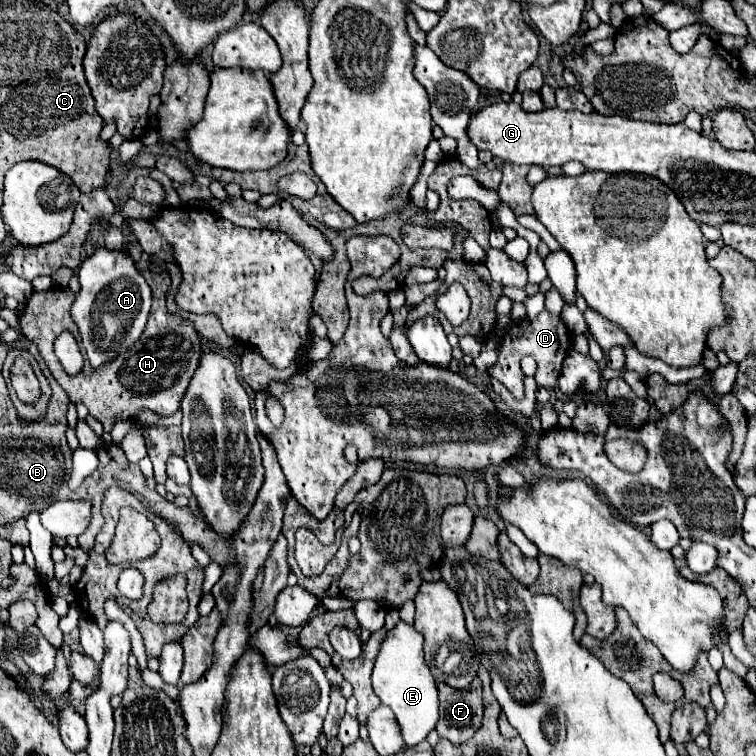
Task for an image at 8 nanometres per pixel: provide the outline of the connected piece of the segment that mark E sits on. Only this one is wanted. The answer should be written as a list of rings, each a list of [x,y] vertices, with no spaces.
[[[398,621],[396,627],[386,635],[372,671],[374,693],[380,697],[382,705],[388,705],[394,711],[402,727],[402,737],[410,747],[424,741],[438,721],[438,689],[430,669],[424,663],[422,643],[424,637],[418,635],[412,625]]]

